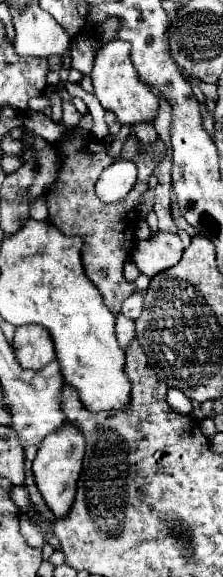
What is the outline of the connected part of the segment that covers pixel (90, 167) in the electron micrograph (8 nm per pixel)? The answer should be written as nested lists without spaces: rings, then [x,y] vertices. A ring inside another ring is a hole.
[[[59,121],[61,127],[65,127],[65,135],[53,143],[59,159],[61,159],[61,169],[57,173],[57,179],[45,193],[47,209],[49,209],[49,221],[59,227],[65,235],[79,235],[83,237],[83,267],[89,277],[89,281],[101,291],[105,305],[109,307],[111,313],[119,313],[121,303],[137,293],[135,283],[127,281],[123,277],[123,265],[127,257],[131,255],[131,247],[135,243],[135,225],[139,221],[139,211],[137,211],[137,201],[149,191],[147,179],[151,173],[157,169],[157,165],[165,159],[167,147],[161,137],[157,137],[153,143],[143,143],[137,135],[129,135],[127,141],[121,147],[119,159],[129,159],[137,165],[139,175],[137,183],[131,189],[131,193],[119,201],[117,205],[103,205],[95,197],[95,181],[101,175],[105,167],[109,167],[115,157],[107,153],[107,147],[101,145],[99,139],[93,139],[89,133],[81,133],[81,127],[67,127],[63,121]],[[99,143],[99,145],[97,145]],[[103,267],[105,273],[103,275]]]

